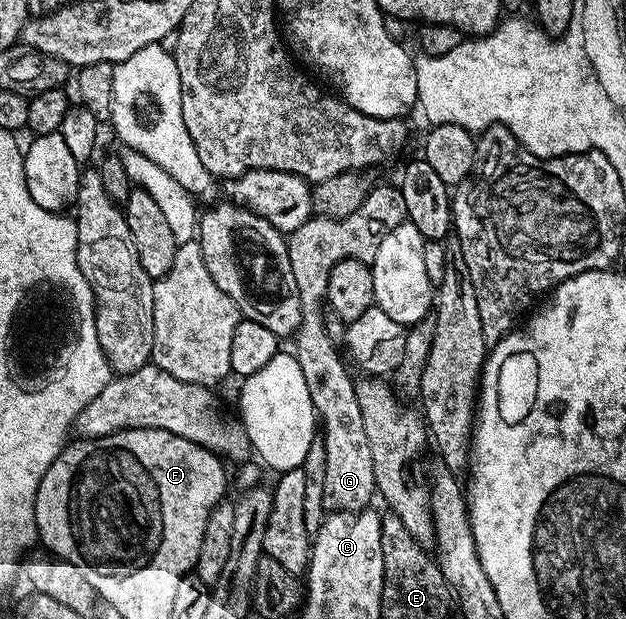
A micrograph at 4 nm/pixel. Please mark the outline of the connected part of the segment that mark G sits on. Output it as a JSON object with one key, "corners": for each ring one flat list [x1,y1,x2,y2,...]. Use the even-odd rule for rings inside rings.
{"corners":[[374,185,371,186,370,196,362,202,362,208,356,213,343,219,311,217,304,225,300,225,300,229,288,235,288,261,292,265,292,277,296,277,296,289,300,289,302,302,302,320,292,339,292,354,300,361,300,370,304,373,304,382,308,384,308,393,312,393,314,414,318,416,320,424,326,462,322,510,326,513,367,510,371,506,370,498,376,495,371,446,364,433,364,422,354,388,355,380,346,372,347,364,339,348,324,331,322,313,326,300,326,282,340,261,355,259,361,263,373,263,384,237,388,237,396,225,405,222,407,218,401,186]]}

